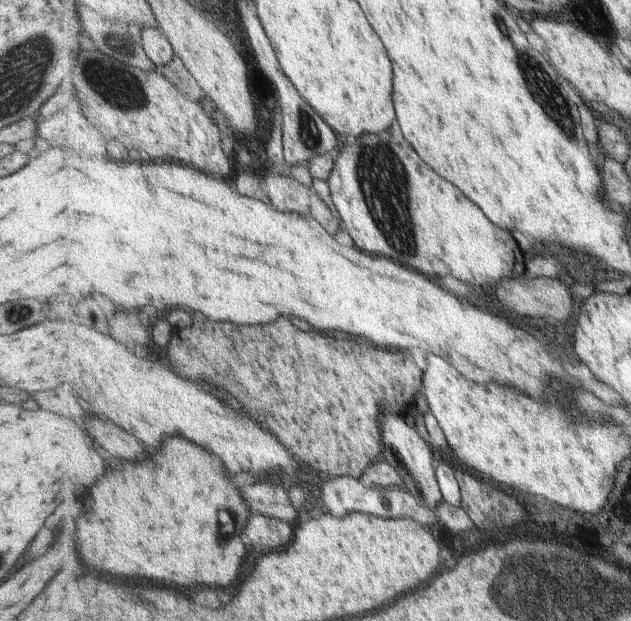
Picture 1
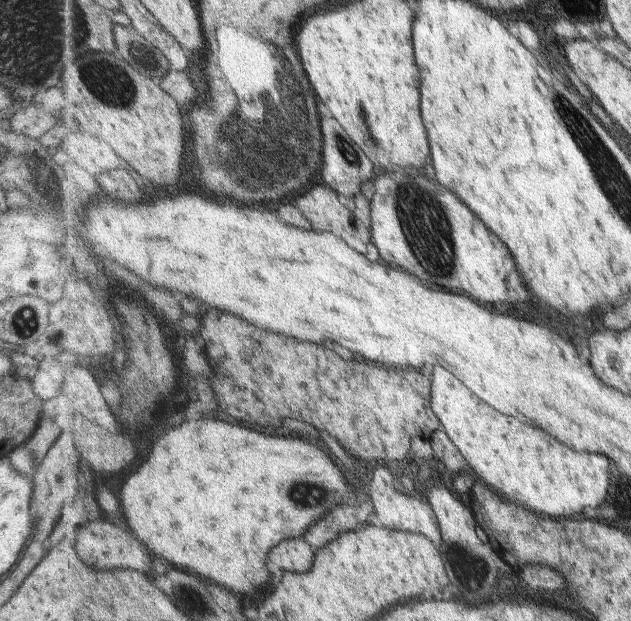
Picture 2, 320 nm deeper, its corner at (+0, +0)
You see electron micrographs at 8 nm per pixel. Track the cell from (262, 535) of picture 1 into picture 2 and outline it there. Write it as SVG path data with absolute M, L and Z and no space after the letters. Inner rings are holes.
M299 537L299 540L287 540L279 544L279 548L273 548L271 560L281 568L281 570L291 570L291 572L307 572L313 566L313 550L306 538Z

